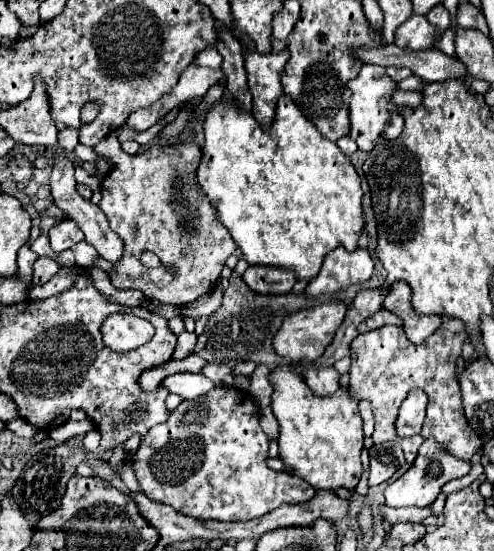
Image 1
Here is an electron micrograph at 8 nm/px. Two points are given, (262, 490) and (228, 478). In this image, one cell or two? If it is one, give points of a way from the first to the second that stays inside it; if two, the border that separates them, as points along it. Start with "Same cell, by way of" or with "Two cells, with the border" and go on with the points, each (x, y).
Same cell, by way of (244, 488)

